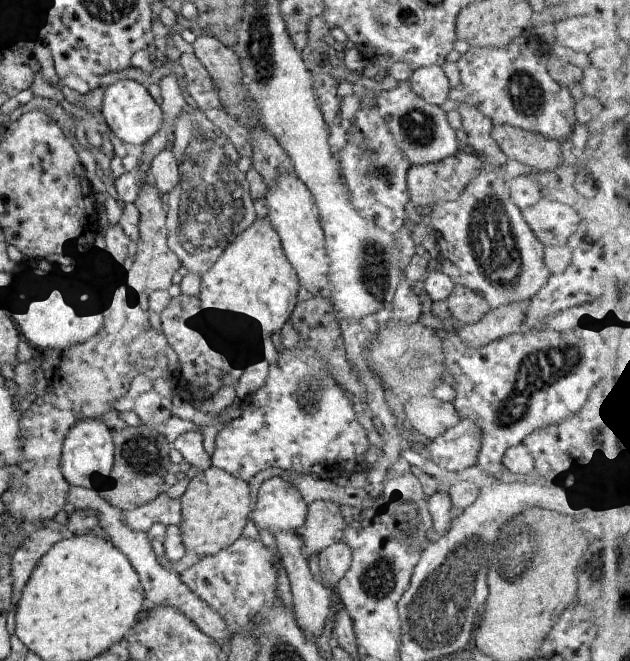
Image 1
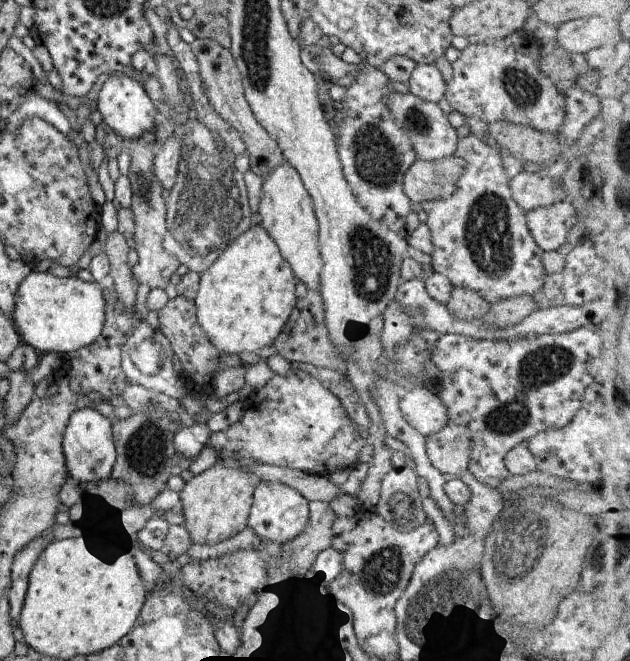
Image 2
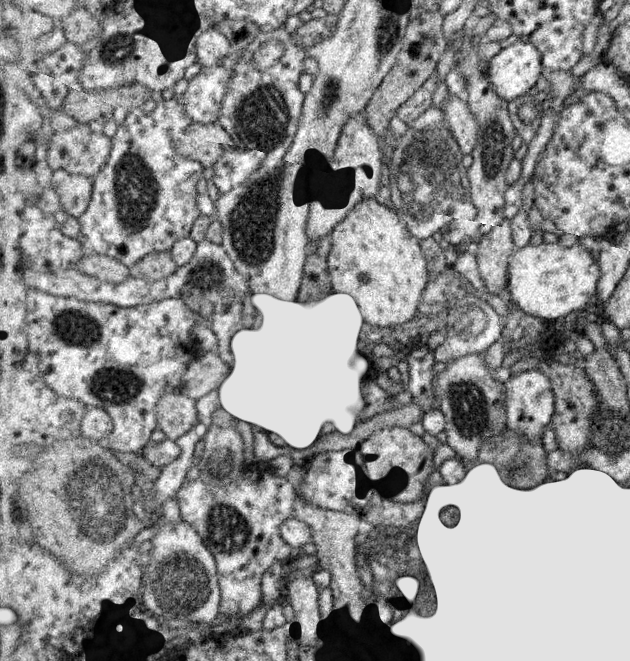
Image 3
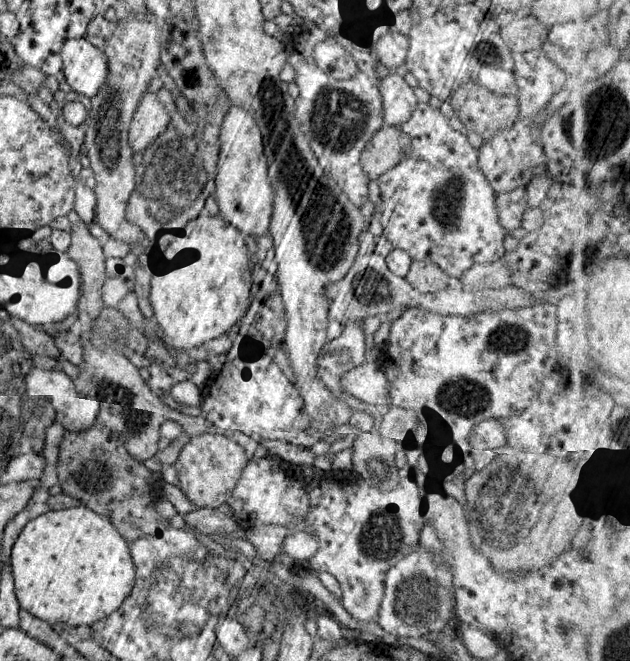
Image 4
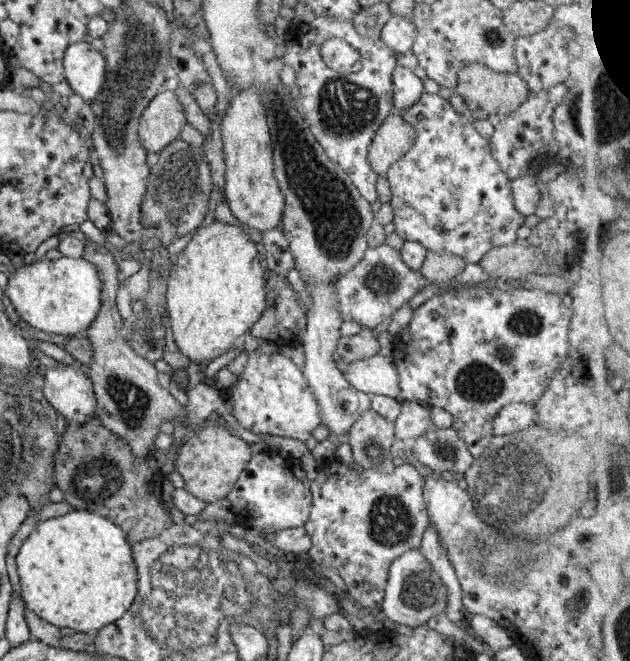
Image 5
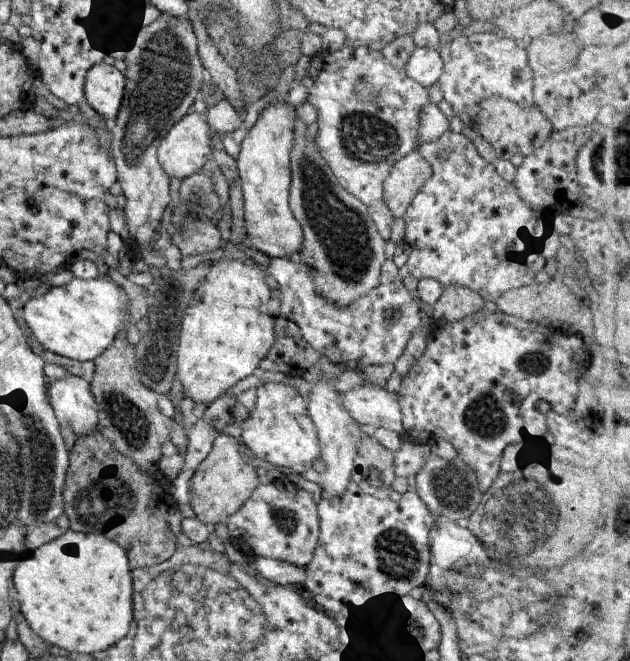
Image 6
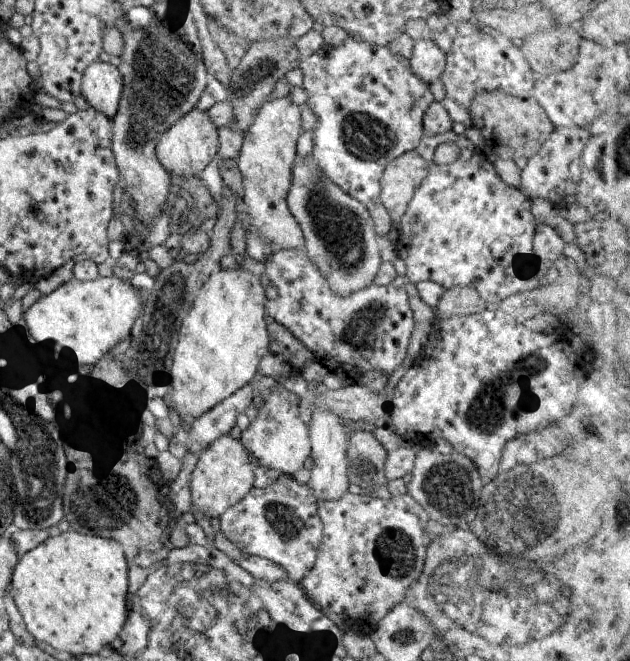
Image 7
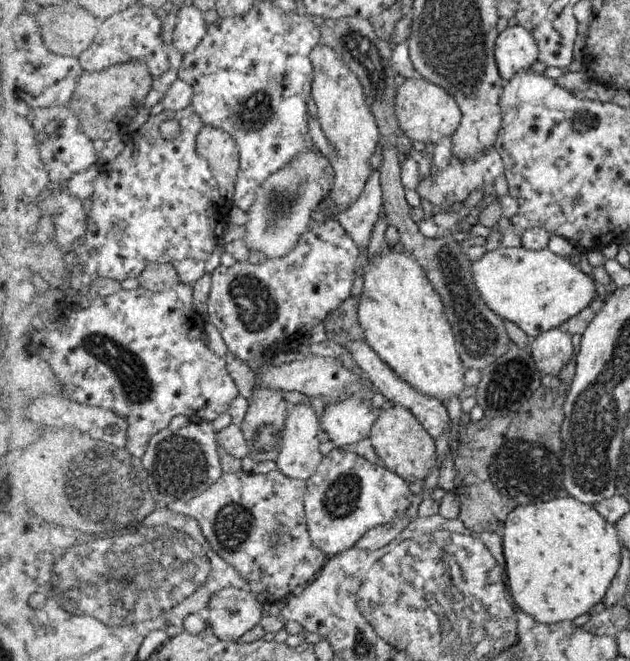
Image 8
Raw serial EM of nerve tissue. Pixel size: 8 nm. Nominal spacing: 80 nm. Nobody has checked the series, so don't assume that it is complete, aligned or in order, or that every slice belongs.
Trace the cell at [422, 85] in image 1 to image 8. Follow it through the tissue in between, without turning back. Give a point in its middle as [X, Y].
[190, 25]

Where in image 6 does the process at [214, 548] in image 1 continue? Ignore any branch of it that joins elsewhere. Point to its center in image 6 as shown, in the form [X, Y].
[223, 482]

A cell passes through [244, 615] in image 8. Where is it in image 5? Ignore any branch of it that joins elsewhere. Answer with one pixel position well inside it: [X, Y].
[415, 592]

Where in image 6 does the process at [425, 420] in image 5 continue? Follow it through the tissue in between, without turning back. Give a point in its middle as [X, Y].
[409, 460]

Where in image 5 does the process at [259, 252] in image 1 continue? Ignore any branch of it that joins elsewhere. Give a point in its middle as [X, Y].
[215, 291]

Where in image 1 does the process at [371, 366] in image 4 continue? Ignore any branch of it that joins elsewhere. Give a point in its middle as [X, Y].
[431, 416]

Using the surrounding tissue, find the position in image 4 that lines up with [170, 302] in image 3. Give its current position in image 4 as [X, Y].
[414, 312]

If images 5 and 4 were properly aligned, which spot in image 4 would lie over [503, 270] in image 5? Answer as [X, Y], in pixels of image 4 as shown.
[485, 285]

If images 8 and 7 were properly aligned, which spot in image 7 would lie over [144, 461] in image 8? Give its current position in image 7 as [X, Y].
[482, 484]

